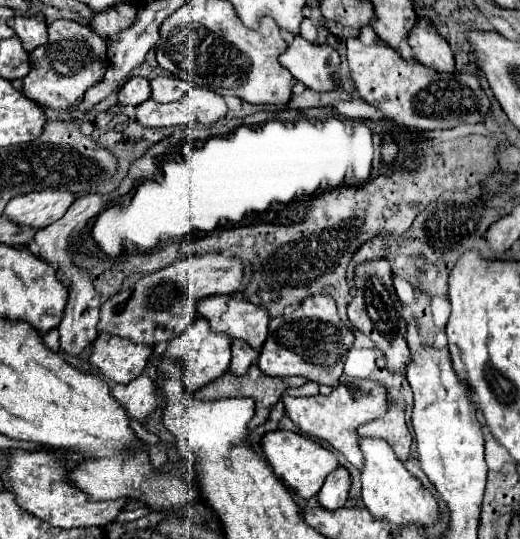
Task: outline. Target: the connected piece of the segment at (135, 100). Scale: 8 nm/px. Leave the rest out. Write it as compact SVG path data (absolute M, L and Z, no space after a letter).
M131 78L119 90L119 106L139 106L151 96L149 80L145 78Z

